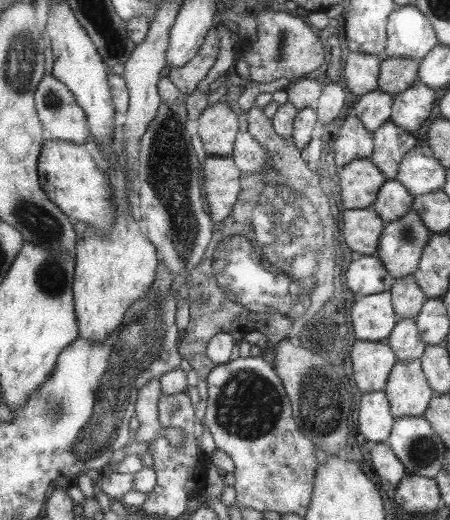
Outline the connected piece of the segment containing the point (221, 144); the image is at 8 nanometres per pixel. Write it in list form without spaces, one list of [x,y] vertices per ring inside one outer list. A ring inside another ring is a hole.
[[[226,101],[208,105],[198,122],[198,134],[208,156],[230,157],[236,146],[238,118],[232,108],[226,106]]]

